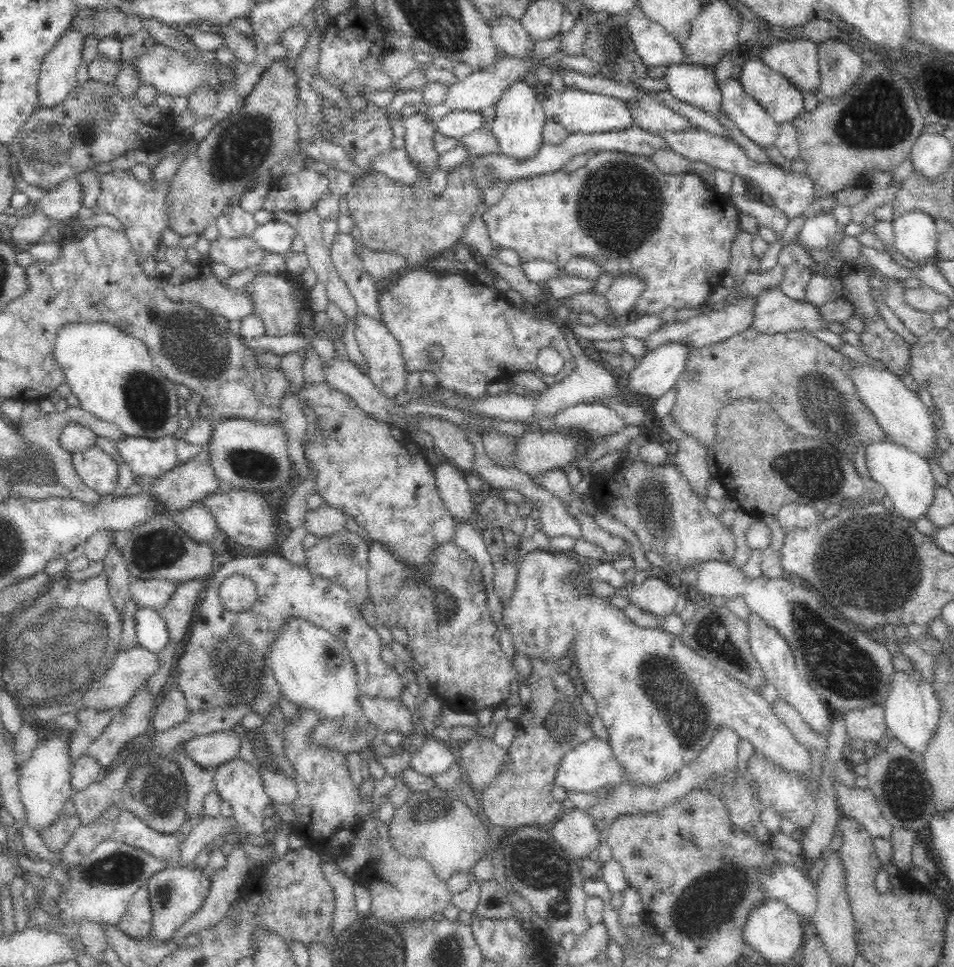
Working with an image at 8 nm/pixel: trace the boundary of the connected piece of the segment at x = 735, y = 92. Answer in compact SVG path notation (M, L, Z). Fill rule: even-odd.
M730 78L721 86L723 110L748 140L760 149L776 146L780 125L764 113L764 109L744 93L736 78Z

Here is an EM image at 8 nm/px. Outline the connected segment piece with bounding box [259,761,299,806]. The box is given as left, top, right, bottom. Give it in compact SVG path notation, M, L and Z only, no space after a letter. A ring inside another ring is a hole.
M261 762L261 775L265 784L267 795L273 804L293 804L298 800L298 783L286 774L274 772Z

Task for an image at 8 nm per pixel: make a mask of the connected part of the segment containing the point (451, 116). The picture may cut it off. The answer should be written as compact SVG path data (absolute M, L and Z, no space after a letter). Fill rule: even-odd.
M452 111L435 122L437 132L445 138L460 139L481 128L479 111Z

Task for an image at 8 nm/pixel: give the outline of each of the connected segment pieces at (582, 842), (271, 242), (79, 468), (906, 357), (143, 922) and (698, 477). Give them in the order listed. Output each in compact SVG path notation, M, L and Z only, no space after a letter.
M576 808L559 816L550 833L568 854L579 860L590 856L602 841L601 831L594 826L590 816Z
M272 220L263 225L257 224L250 237L262 250L286 256L294 234L296 234L296 227L293 225Z
M97 446L78 450L72 455L72 466L81 482L100 497L112 495L118 484L119 473L112 456Z
M880 313L874 317L861 318L862 326L864 330L858 334L860 350L870 358L870 360L876 360L880 364L884 364L885 368L892 371L900 379L905 375L910 375L911 365L911 346L908 345L902 337L899 337L895 332L892 332L887 325L887 322L883 319Z
M145 884L132 894L117 927L127 938L142 939L148 933L150 926L148 922L150 922L150 905Z
M664 417L661 422L670 436L677 439L679 443L678 451L671 456L672 465L681 471L692 493L704 504L704 500L710 497L708 490L710 490L710 482L713 479L706 461L707 448L700 445L696 439L680 433L670 423L668 417Z

